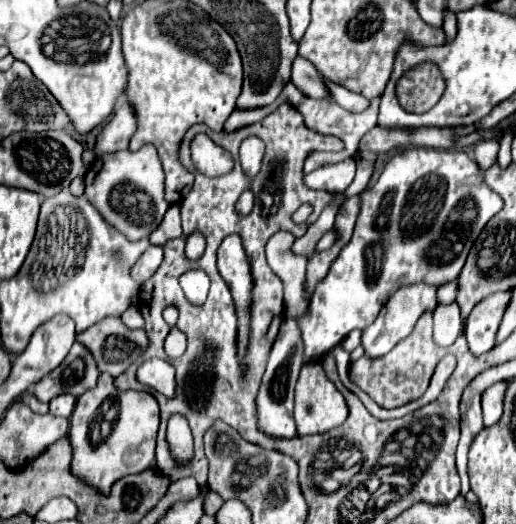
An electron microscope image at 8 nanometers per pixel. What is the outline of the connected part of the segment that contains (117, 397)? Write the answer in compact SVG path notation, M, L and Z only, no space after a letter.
M108 372L100 374L98 384L76 400L70 424L70 442L74 448L72 470L78 478L102 492L108 492L114 480L126 474L138 474L154 464L156 432L160 424L156 398L144 390L120 390L114 384L114 376Z

